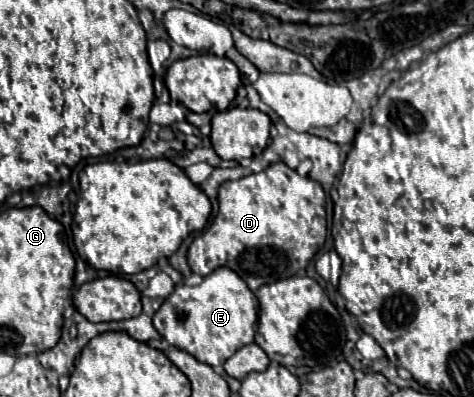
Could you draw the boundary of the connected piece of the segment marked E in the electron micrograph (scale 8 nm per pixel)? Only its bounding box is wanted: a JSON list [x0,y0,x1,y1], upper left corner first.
[153,268,257,368]

